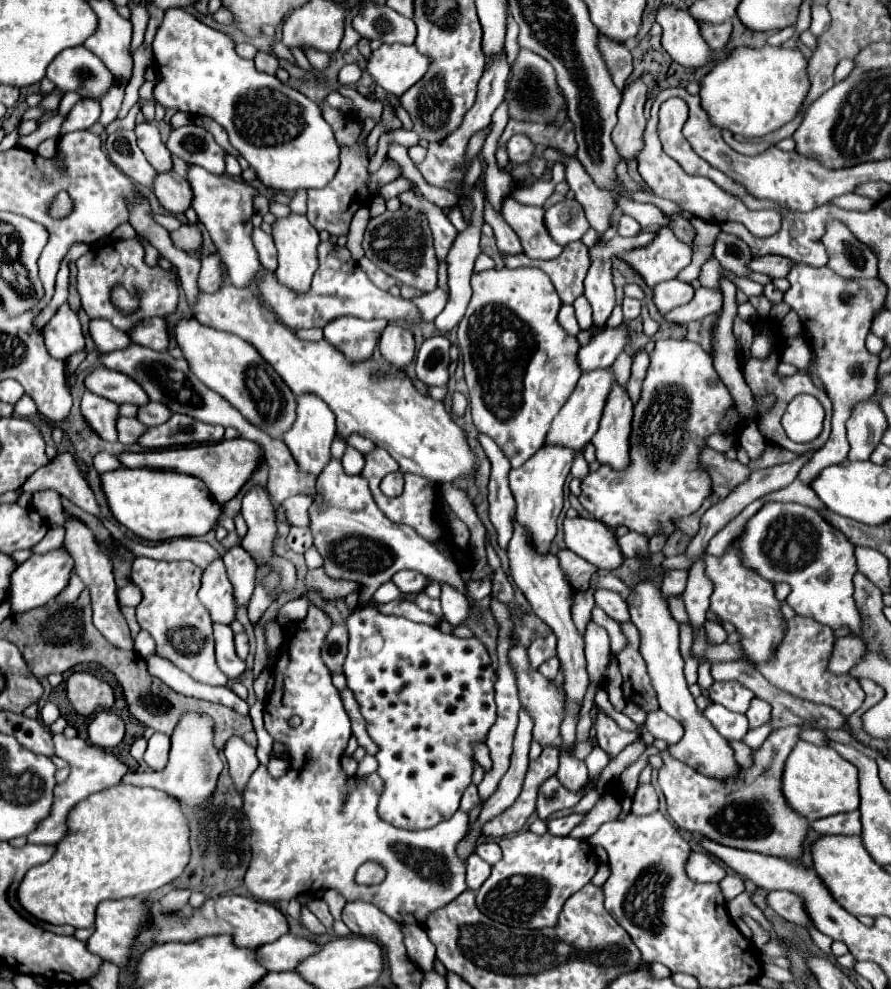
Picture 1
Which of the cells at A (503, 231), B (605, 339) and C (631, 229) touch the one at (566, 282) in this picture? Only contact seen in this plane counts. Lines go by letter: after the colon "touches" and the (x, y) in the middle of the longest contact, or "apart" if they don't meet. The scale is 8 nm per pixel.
A: touches (513, 254)
B: apart
C: apart

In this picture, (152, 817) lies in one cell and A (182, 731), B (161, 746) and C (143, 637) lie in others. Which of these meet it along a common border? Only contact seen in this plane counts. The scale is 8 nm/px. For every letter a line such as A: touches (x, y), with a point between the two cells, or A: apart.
A: touches (149, 786)
B: apart
C: apart

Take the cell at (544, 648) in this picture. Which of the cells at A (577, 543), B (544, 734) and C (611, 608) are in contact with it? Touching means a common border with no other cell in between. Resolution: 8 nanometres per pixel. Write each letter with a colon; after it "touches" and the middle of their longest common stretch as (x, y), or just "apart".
A: apart
B: touches (529, 662)
C: apart

